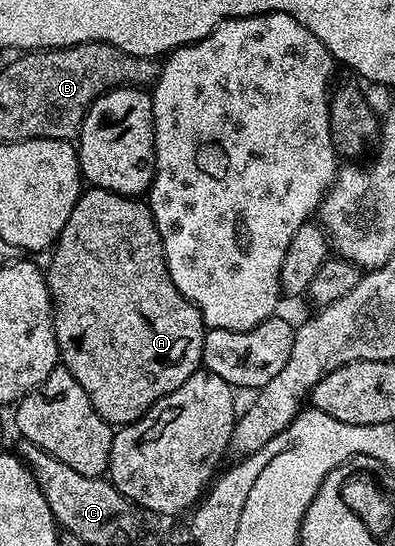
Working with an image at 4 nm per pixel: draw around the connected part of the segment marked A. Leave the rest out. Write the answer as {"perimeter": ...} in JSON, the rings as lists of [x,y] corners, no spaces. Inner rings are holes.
{"perimeter":[[[86,187],[51,255],[45,281],[53,299],[53,329],[60,363],[87,390],[91,406],[108,424],[134,424],[159,398],[179,390],[191,374],[199,371],[207,331],[201,311],[171,282],[153,212],[144,199]]]}

